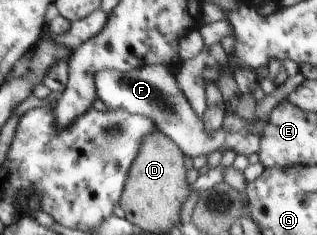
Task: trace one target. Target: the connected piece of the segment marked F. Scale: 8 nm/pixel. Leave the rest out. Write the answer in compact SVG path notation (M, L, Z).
M143 66L128 72L101 70L96 73L94 84L97 99L102 101L108 110L123 110L150 119L161 133L178 145L180 152L186 157L194 160L201 156L210 156L214 151L234 151L237 155L243 154L255 159L260 144L260 126L252 132L242 130L234 133L221 128L214 134L209 134L203 120L192 110L190 103L180 91L175 76L169 73L166 66Z

